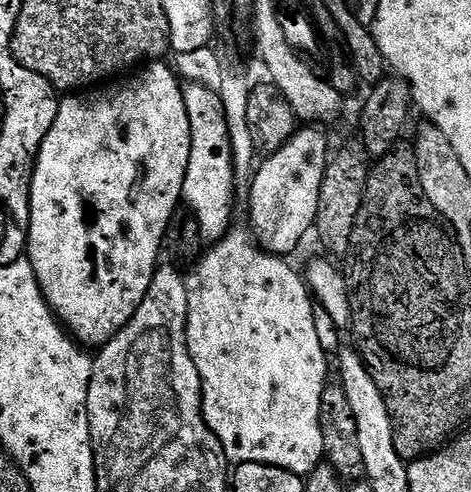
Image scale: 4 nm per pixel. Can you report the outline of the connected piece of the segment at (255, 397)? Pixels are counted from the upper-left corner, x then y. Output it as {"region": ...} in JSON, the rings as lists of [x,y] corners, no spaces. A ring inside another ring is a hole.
{"region":[[[232,228],[221,240],[212,244],[207,250],[202,254],[198,264],[185,277],[188,290],[199,289],[199,313],[195,307],[188,308],[187,311],[187,346],[189,347],[189,355],[193,355],[193,363],[197,367],[199,378],[203,380],[203,418],[205,423],[211,428],[213,435],[217,435],[217,439],[223,445],[223,454],[226,455],[228,462],[243,465],[248,461],[249,463],[281,467],[290,473],[311,474],[325,457],[323,428],[319,422],[319,416],[321,415],[323,391],[329,384],[329,378],[327,378],[329,354],[321,347],[321,339],[317,339],[317,327],[315,326],[317,309],[313,304],[312,294],[307,288],[307,282],[301,276],[300,270],[298,273],[293,266],[283,262],[286,260],[282,256],[269,253],[266,249],[253,243],[253,233],[250,228]]]}

